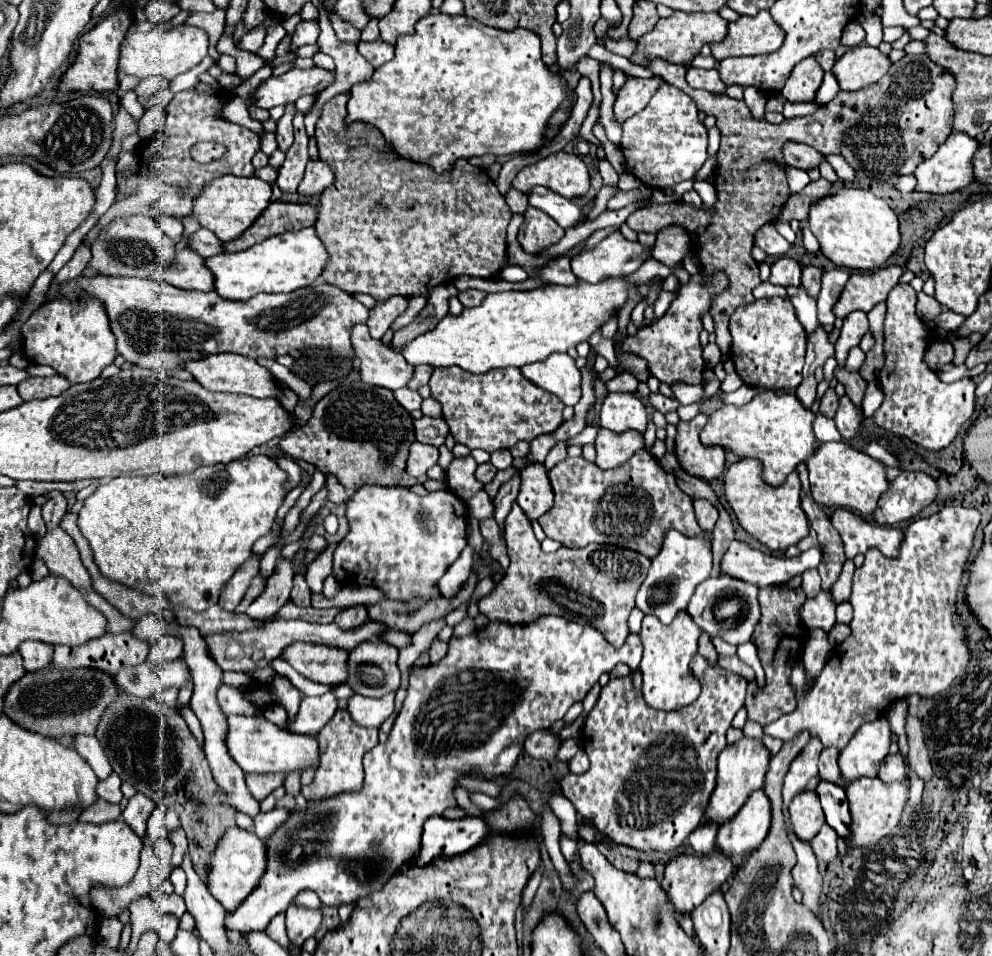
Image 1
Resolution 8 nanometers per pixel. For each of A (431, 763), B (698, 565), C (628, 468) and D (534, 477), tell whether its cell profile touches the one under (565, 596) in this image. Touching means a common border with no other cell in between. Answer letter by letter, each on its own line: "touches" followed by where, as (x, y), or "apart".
A: touches (566, 620)
B: touches (642, 583)
C: touches (609, 544)
D: touches (522, 512)

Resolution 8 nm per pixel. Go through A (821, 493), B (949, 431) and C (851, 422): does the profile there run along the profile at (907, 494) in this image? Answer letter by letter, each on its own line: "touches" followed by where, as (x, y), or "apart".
A: touches (880, 497)
B: apart
C: apart

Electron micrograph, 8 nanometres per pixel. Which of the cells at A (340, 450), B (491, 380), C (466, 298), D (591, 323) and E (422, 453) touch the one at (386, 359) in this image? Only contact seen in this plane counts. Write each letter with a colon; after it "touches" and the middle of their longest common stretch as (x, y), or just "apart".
A: touches (376, 386)
B: apart
C: apart
D: touches (404, 358)
E: apart

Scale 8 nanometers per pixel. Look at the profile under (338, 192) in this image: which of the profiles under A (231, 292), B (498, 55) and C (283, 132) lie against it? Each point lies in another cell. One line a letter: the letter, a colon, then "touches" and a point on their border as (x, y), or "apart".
A: touches (324, 248)
B: touches (391, 145)
C: apart

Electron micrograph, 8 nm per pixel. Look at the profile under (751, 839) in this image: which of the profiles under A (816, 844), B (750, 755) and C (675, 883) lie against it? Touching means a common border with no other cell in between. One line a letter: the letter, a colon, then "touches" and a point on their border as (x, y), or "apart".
A: apart
B: touches (740, 807)
C: touches (722, 853)

